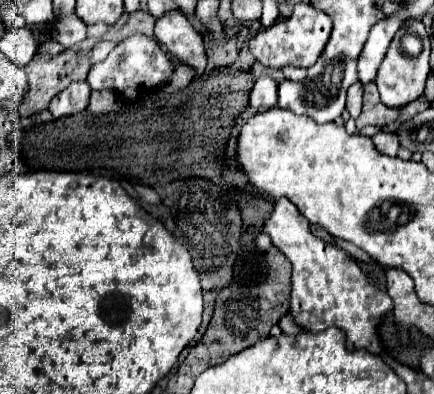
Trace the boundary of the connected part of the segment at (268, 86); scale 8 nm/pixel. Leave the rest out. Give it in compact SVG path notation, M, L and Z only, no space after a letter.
M260 76L250 92L250 106L256 106L258 110L276 106L276 88L278 88L276 80L272 80L270 76Z

